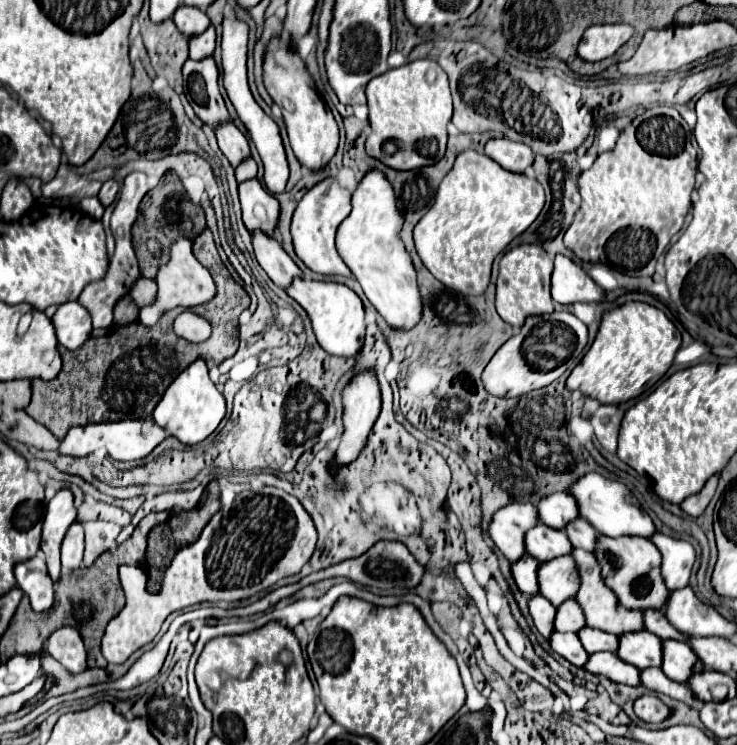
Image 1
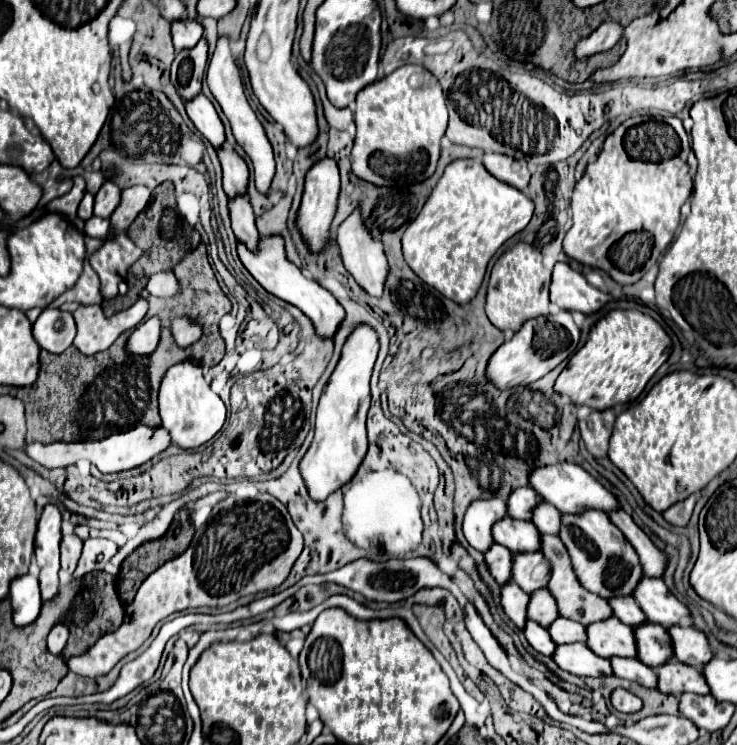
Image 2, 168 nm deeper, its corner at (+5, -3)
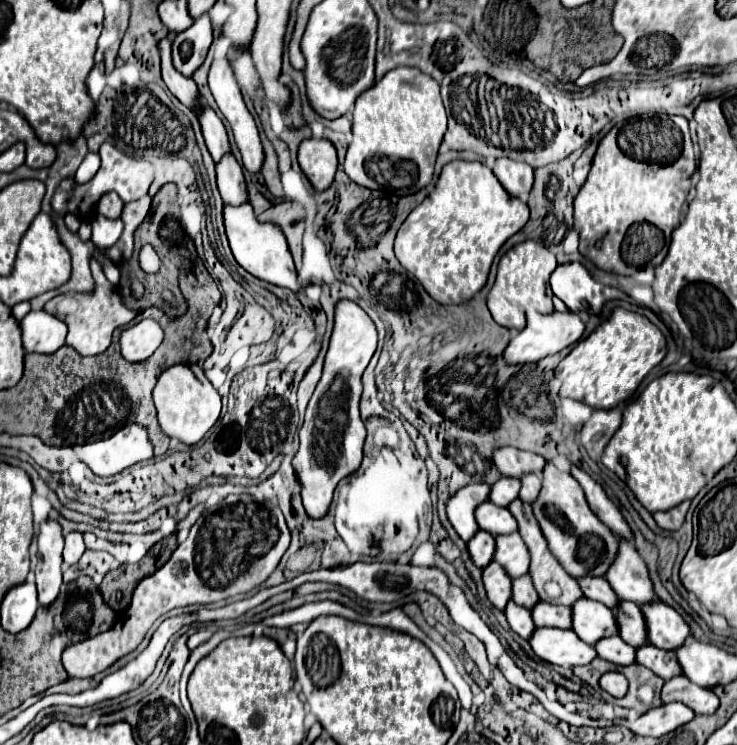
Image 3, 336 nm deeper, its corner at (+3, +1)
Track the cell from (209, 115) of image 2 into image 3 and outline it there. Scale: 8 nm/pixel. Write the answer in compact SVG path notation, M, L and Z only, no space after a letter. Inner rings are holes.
M170 36L162 40L162 80L166 82L168 90L186 106L190 108L196 116L202 114L206 108L206 100L200 94L196 82L192 78L184 78L180 72L174 70L172 58L170 58Z

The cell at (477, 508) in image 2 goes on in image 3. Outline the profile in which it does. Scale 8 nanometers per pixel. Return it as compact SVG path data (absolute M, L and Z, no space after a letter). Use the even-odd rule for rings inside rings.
M468 484L466 488L462 488L460 492L456 492L448 504L446 504L446 512L448 512L448 520L452 522L454 530L460 534L460 538L464 542L470 542L474 538L474 534L480 530L474 510L478 508L478 504L488 502L490 500L490 486L488 484Z

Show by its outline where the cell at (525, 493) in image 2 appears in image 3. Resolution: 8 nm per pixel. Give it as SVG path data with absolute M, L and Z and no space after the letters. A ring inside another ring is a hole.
M502 476L494 486L492 486L492 496L490 500L502 508L506 508L510 502L514 502L520 494L520 480L518 478L506 478Z

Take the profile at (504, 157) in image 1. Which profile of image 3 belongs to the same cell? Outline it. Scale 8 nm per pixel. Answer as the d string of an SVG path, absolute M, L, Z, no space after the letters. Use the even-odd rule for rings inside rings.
M496 158L492 164L492 172L502 182L502 186L518 198L526 198L532 188L532 166L524 162L514 162L510 158Z

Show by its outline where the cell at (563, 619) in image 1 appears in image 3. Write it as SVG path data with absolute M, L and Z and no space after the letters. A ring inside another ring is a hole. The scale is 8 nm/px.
M520 576L518 580L512 580L512 582L514 582L514 602L516 604L530 610L540 602L540 596L536 594L536 588L530 576Z

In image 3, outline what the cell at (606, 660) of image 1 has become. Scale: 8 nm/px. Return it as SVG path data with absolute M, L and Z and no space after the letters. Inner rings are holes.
M536 628L534 636L530 638L530 644L536 656L564 668L586 666L594 658L598 658L594 646L582 644L582 640L578 640L578 636L574 636L572 630Z

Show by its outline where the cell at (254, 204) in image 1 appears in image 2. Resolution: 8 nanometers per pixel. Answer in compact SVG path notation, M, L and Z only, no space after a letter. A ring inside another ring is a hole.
M220 146L216 148L220 166L222 166L222 176L224 176L224 192L232 198L238 194L246 194L248 186L248 168L242 156L230 148L230 146Z

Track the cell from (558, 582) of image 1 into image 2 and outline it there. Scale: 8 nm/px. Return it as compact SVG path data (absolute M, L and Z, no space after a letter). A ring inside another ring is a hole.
M516 552L512 554L512 580L524 590L534 592L548 584L548 560L540 552Z

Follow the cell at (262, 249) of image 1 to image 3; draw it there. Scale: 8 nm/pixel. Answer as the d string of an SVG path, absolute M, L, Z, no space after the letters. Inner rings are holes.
M224 156L222 162L216 164L216 176L218 176L218 190L224 204L242 206L250 200L242 166L236 162L234 156Z

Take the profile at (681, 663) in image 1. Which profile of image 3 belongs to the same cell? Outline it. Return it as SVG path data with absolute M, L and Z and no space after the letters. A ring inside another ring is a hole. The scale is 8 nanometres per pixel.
M622 600L622 604L618 606L618 626L620 626L620 636L626 644L634 648L642 648L648 644L646 620L638 604Z

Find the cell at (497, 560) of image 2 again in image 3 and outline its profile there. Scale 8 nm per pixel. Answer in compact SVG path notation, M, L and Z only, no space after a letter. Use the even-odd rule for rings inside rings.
M480 530L474 540L468 542L468 550L470 550L470 556L474 560L474 564L478 568L486 568L492 560L494 560L494 552L496 552L496 546L494 546L494 536Z

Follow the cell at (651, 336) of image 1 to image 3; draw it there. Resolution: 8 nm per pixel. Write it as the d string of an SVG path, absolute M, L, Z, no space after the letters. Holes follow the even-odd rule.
M616 308L588 338L580 340L572 352L558 364L560 396L584 402L592 408L612 408L628 400L644 380L644 376L666 356L664 334L642 314Z

